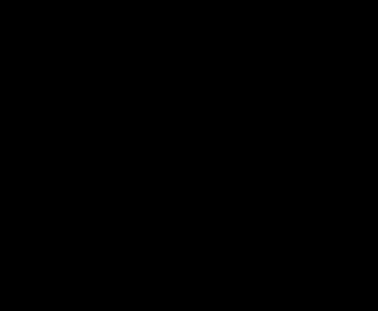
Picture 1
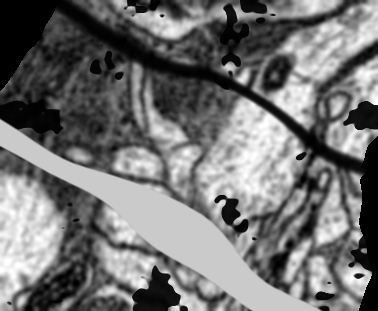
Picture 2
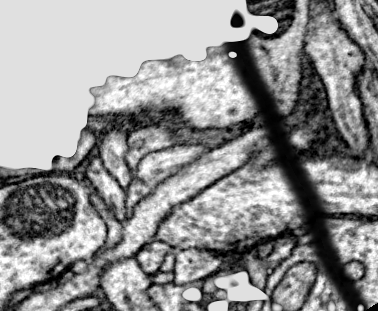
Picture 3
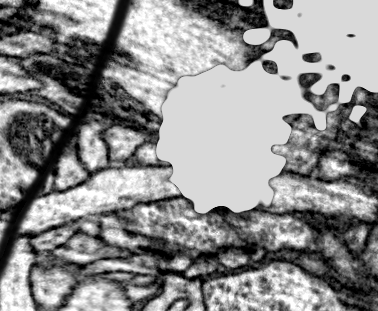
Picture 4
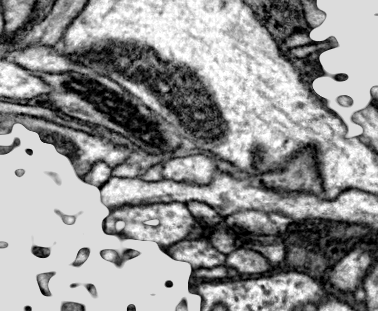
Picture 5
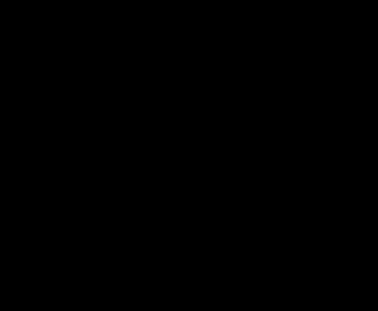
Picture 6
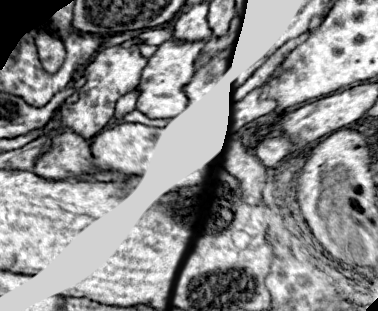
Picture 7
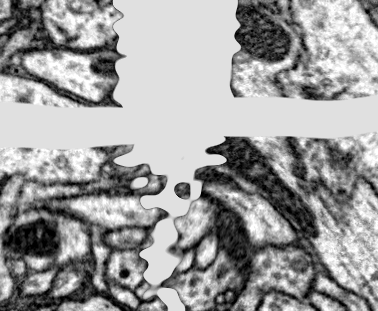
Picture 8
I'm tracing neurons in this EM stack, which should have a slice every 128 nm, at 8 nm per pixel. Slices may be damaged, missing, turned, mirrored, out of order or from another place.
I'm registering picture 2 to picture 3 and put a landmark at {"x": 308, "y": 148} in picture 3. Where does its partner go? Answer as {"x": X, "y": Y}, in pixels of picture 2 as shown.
{"x": 275, "y": 48}

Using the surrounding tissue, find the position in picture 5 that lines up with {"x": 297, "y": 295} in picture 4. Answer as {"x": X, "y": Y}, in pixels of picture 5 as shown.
{"x": 303, "y": 295}

